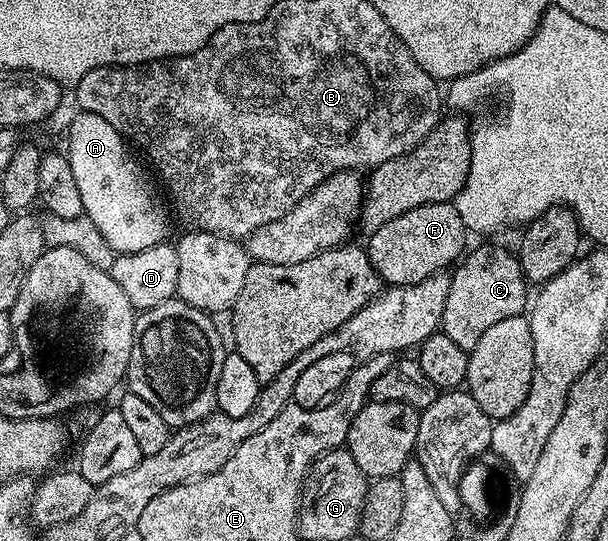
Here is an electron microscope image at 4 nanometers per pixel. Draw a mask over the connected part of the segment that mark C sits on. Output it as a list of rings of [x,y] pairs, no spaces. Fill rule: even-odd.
[[[490,242],[483,244],[486,245],[475,252],[467,251],[453,269],[448,286],[448,302],[444,302],[440,325],[441,332],[448,334],[448,338],[452,338],[456,346],[467,350],[474,348],[483,334],[490,327],[496,326],[496,322],[521,316],[528,308],[528,285],[518,256],[506,248],[493,248]]]

